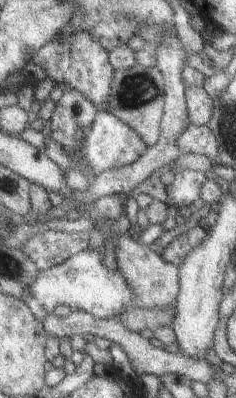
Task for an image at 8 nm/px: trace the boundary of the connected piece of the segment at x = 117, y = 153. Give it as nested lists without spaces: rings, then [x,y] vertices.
[[[101,111],[97,113],[96,121],[91,126],[90,133],[82,141],[80,150],[78,151],[78,157],[81,157],[81,162],[85,164],[91,164],[95,172],[102,173],[107,169],[121,168],[128,164],[133,164],[136,160],[139,160],[145,151],[150,147],[141,135],[133,130],[128,124],[125,124],[121,119],[118,119],[113,113],[107,111]]]

